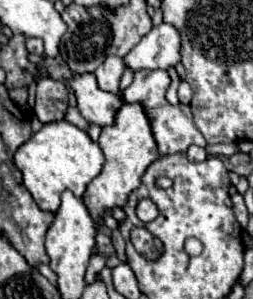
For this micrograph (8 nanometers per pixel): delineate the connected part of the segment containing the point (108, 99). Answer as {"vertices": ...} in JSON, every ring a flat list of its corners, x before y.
{"vertices":[[92,73,74,75,70,81,70,87,74,89,76,99,78,99,78,111,82,113,86,121,98,127,114,125,114,117,118,109,122,107,120,95,102,91]]}

